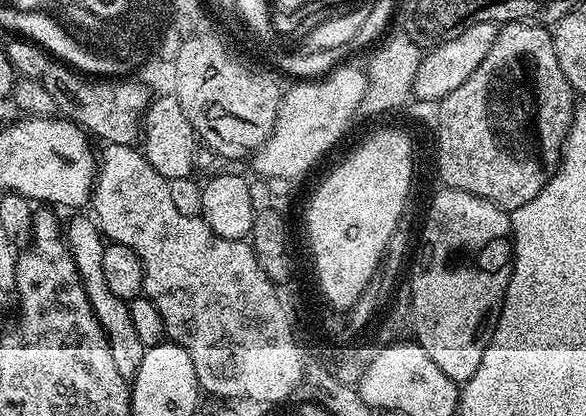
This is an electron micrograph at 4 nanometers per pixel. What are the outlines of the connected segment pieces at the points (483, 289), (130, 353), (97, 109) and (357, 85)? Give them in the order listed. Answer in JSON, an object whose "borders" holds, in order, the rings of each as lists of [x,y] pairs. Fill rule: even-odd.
{"borders":[[[[441,187],[439,191],[440,193],[433,198],[432,205],[428,208],[428,217],[424,220],[424,245],[420,248],[420,269],[413,276],[410,276],[413,292],[414,340],[415,343],[422,346],[422,350],[426,350],[426,354],[430,354],[431,360],[437,364],[438,370],[442,370],[442,374],[446,374],[446,378],[463,382],[472,377],[474,370],[478,370],[478,362],[482,362],[482,354],[486,354],[488,343],[492,340],[492,331],[496,325],[496,320],[500,316],[500,308],[504,305],[506,286],[512,277],[514,237],[509,213],[505,212],[503,208],[499,208],[497,204],[492,204],[486,198],[478,198],[466,190]]],[[[84,214],[73,215],[76,217],[69,224],[67,221],[66,239],[68,249],[74,258],[74,266],[78,270],[82,286],[86,290],[86,298],[90,298],[90,306],[94,310],[94,318],[98,318],[102,330],[108,335],[110,355],[114,357],[118,374],[122,374],[122,378],[126,378],[131,382],[138,374],[138,368],[142,366],[145,346],[138,339],[136,331],[134,331],[134,325],[132,319],[130,319],[128,301],[122,298],[114,298],[114,294],[110,291],[110,285],[106,283],[106,278],[102,271],[102,254],[104,253],[106,243],[105,237],[91,215],[80,215]]],[[[23,38],[13,40],[16,41],[9,43],[7,49],[17,77],[39,82],[50,93],[50,98],[54,98],[61,117],[74,121],[104,144],[135,145],[141,139],[144,113],[150,103],[146,85],[130,80],[132,78],[89,78],[53,58],[39,45]]],[[[348,62],[319,78],[305,79],[281,95],[274,130],[268,141],[251,157],[252,168],[258,175],[273,181],[286,179],[296,182],[343,138],[352,119],[357,119],[359,104],[367,90],[367,71],[354,65]]]]}

